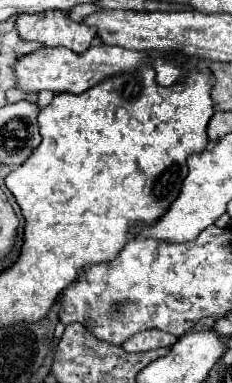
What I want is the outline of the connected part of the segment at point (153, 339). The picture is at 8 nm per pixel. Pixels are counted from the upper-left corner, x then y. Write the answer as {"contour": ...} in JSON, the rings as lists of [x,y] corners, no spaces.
{"contour":[[[149,329],[149,331],[135,333],[121,347],[127,353],[141,353],[141,351],[151,351],[151,349],[159,349],[159,347],[169,347],[175,341],[177,341],[175,335],[169,335],[169,333],[163,333],[157,329]]]}

